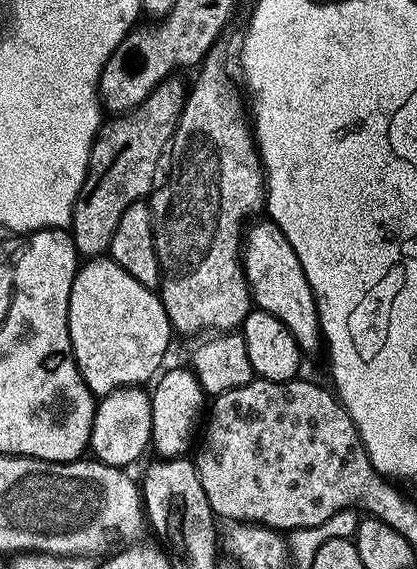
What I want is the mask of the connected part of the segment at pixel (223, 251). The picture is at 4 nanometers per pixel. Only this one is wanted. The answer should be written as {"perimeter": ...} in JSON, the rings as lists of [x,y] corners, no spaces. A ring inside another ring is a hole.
{"perimeter":[[[219,51],[209,53],[198,72],[196,82],[187,90],[176,134],[172,136],[168,178],[165,181],[163,178],[153,188],[150,208],[154,251],[160,264],[158,296],[162,307],[177,334],[204,335],[209,331],[239,330],[246,315],[254,308],[252,290],[244,277],[242,264],[242,226],[256,215],[251,213],[265,208],[266,178],[260,164],[260,150],[256,148],[256,139],[246,116],[245,102],[244,105],[240,102],[240,93],[228,74],[223,55]]]}

